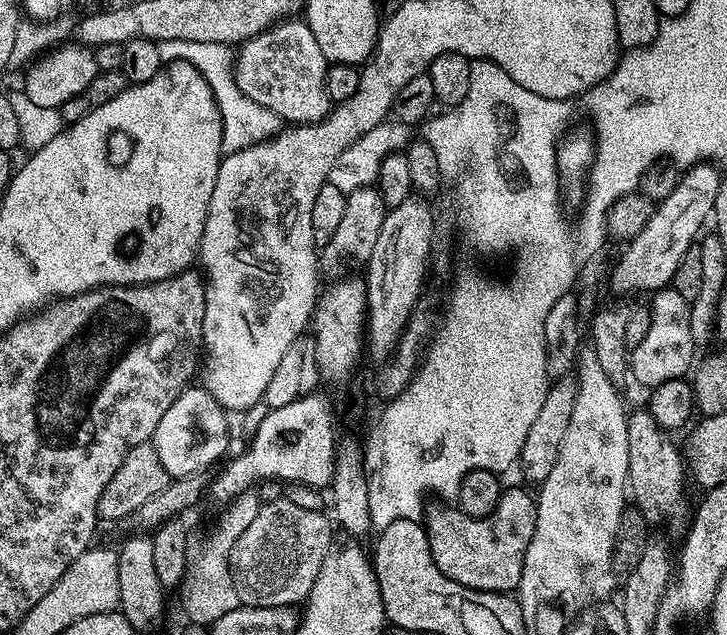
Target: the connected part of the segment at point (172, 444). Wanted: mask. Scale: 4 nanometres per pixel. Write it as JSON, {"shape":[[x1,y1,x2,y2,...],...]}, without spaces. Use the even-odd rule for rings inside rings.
{"shape":[[189,386,176,399,155,428,152,443,166,472,173,479,195,475,220,459,228,446,226,410,202,386]]}

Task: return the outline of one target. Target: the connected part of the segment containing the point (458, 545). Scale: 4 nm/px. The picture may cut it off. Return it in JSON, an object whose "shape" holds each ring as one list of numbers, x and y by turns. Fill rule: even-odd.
{"shape":[[505,487,497,508,486,517,470,517,459,507,432,508,426,512,426,531,430,554,454,582,479,592,512,594,519,589,526,546,536,529,536,501,524,488]]}

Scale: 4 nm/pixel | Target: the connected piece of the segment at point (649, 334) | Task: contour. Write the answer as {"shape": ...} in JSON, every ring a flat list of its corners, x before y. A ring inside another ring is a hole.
{"shape":[[671,286,661,288,651,300,650,330,646,330,646,338,642,338,642,342,638,342,638,346,630,352,631,379,645,384,648,390,662,386,662,382,685,379,693,371,698,352,694,334,690,334,691,303]]}

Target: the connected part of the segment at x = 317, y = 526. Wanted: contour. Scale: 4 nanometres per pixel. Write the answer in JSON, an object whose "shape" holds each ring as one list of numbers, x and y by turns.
{"shape":[[286,498,261,503,258,514,254,514,254,520,246,530,234,542,232,552,228,556,228,565,234,586,238,590,238,598,241,605,250,607,286,607,300,606,305,603,314,586,314,580,322,570,322,562,328,557,328,553,334,547,332,541,331,519,324,517,323,511,302,510,302,506,294,506]]}

